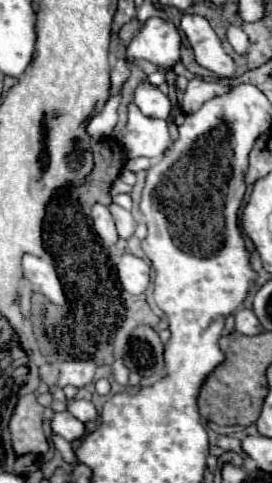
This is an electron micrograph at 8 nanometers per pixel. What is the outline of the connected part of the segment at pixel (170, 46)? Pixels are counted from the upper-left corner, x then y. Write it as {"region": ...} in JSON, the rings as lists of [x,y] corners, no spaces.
{"region":[[[149,18],[131,38],[127,46],[127,56],[143,58],[155,64],[161,72],[167,72],[179,60],[179,46],[181,36],[175,24],[161,18]]]}

